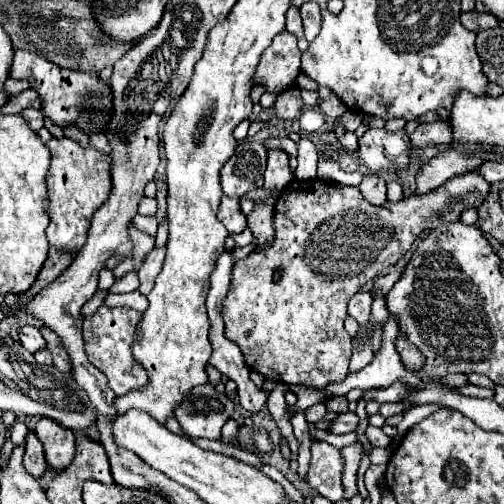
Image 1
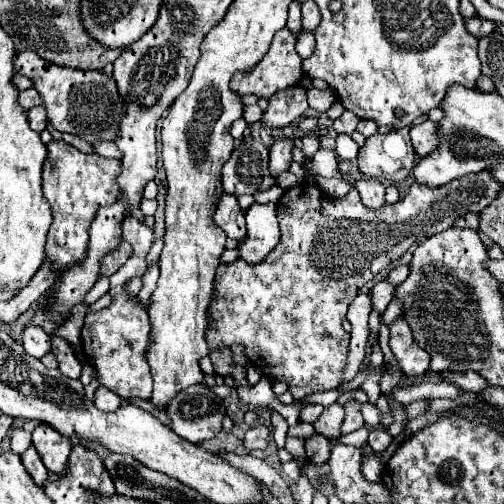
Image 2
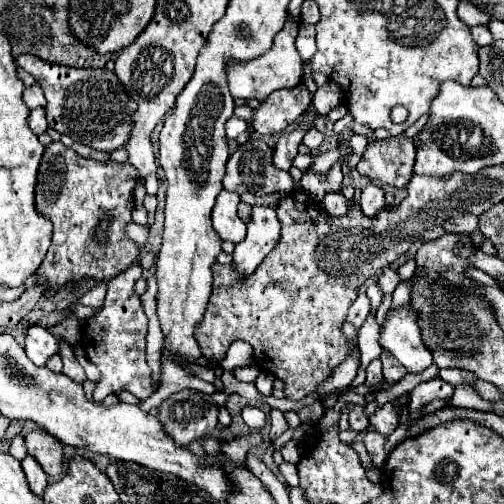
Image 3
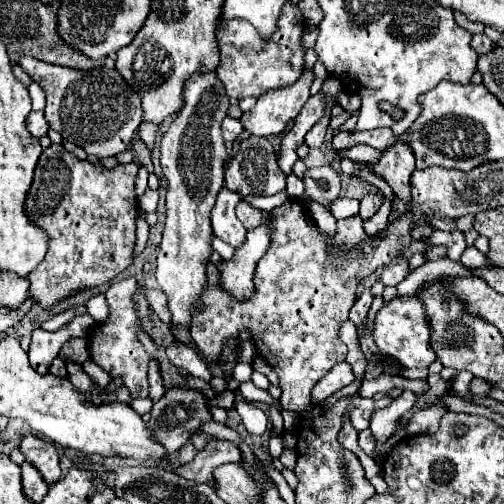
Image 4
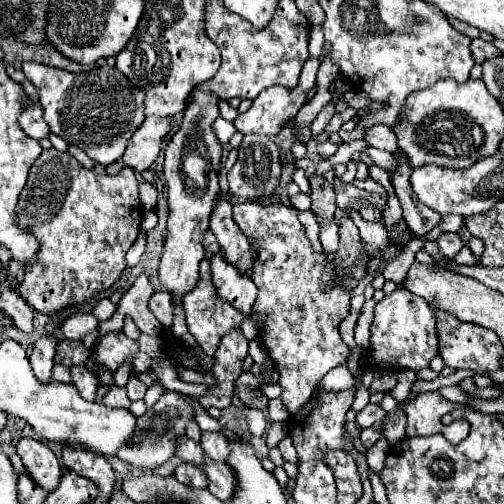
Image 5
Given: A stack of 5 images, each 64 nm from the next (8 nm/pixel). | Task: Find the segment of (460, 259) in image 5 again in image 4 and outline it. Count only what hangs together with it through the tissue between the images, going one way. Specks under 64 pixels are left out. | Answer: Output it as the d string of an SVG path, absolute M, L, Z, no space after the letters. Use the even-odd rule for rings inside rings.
M470 246L470 248L464 250L460 262L462 262L464 266L468 266L468 268L492 268L492 262L488 260L488 256L482 254L482 252L480 252L478 248L474 248L474 246Z

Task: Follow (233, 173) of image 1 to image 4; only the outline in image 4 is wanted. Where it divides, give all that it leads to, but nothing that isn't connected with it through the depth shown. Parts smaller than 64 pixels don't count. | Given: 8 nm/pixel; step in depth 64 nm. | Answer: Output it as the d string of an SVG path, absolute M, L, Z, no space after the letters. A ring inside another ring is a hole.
M248 138L226 168L224 186L242 196L270 196L286 190L286 174L276 164L276 152L266 138Z

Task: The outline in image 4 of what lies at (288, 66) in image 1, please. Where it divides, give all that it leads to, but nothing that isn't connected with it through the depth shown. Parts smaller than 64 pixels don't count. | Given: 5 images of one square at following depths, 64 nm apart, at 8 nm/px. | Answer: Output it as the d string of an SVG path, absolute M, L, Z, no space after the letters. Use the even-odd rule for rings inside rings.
M288 2L282 8L278 30L270 40L262 40L254 26L246 20L228 20L218 22L216 26L216 38L220 40L220 66L218 66L218 78L226 86L226 94L230 98L246 98L254 96L260 98L264 92L270 92L272 88L284 88L292 86L304 70L304 48L300 44L300 36L304 30L304 18L292 2Z

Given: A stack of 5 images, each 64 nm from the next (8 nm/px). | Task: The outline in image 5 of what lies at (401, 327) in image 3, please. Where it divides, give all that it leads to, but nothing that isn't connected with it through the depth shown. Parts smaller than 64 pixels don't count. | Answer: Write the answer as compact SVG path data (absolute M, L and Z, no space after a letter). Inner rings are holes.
M400 286L396 292L386 296L380 304L376 304L370 332L372 332L370 354L366 362L374 370L394 370L402 362L404 362L404 368L422 370L422 368L428 368L430 360L438 354L436 318L428 308L428 302L420 300L420 296L412 296L412 292Z

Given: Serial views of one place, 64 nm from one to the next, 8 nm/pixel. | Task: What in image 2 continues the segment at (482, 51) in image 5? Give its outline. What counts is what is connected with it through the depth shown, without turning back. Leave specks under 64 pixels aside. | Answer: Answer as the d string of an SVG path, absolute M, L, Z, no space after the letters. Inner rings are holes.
M474 16L474 18L466 18L466 30L470 32L470 34L474 34L476 38L482 38L482 36L488 36L492 30L494 30L494 26L496 26L496 22L492 22L492 20L486 20L486 18L480 18L480 16Z

